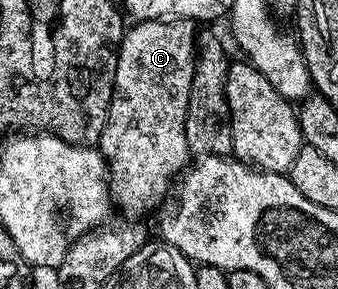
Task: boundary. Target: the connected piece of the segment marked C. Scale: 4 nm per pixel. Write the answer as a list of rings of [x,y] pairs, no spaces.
[[[169,18],[142,20],[132,26],[134,28],[130,27],[121,37],[121,46],[117,49],[113,97],[109,103],[109,119],[104,121],[99,137],[99,151],[109,165],[109,195],[116,207],[118,204],[129,212],[141,212],[144,208],[157,208],[161,203],[164,205],[169,187],[172,184],[174,187],[175,181],[190,163],[191,150],[187,146],[185,119],[187,102],[191,98],[195,24],[184,18]]]

